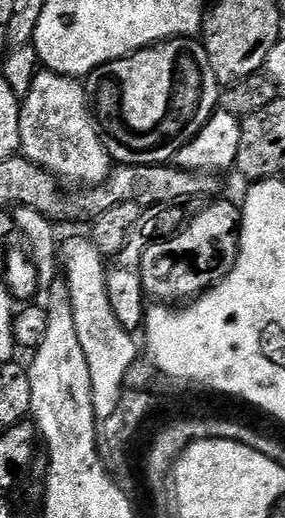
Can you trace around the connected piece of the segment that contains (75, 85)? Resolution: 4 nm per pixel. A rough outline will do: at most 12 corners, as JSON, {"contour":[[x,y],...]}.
{"contour":[[39,70],[21,96],[21,154],[72,185],[112,160],[81,78]]}

